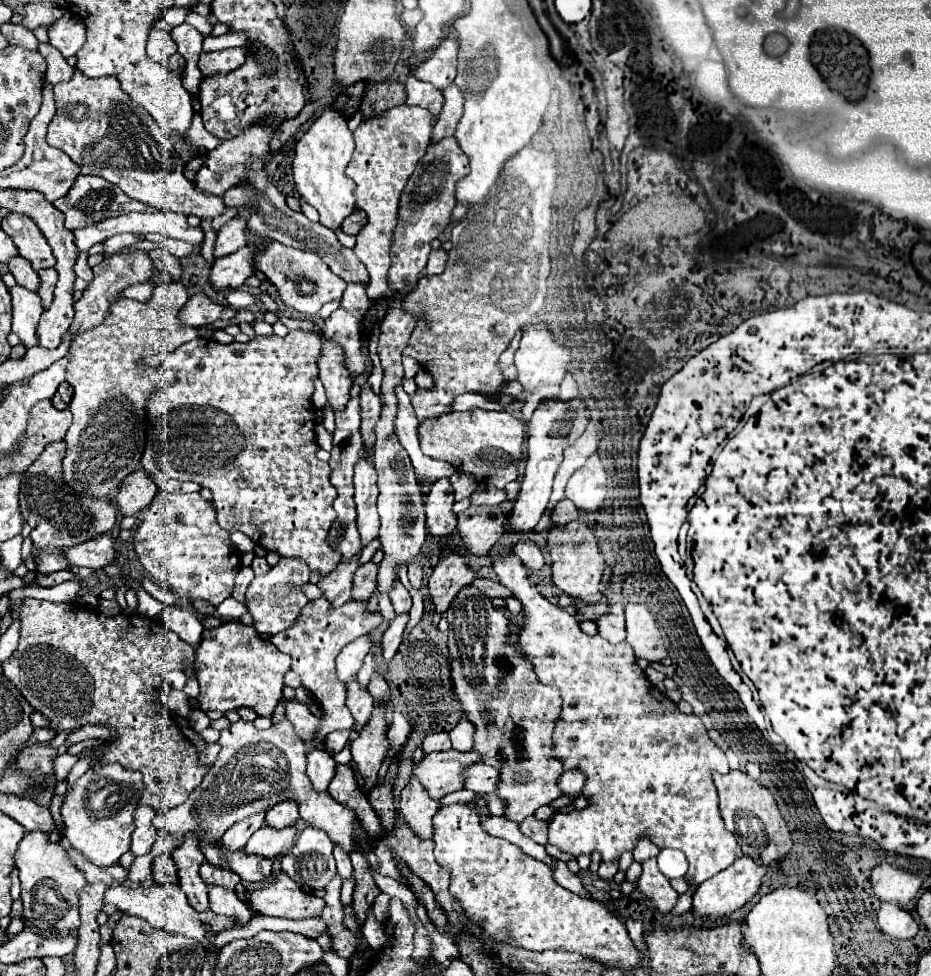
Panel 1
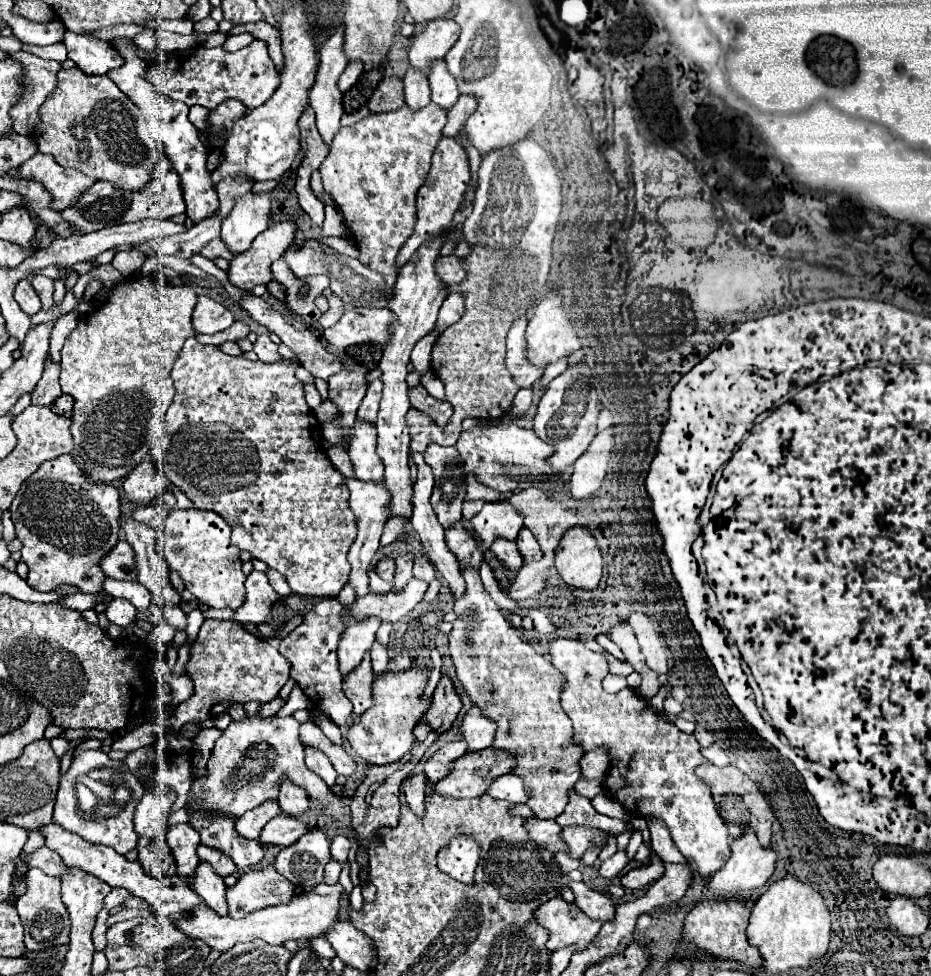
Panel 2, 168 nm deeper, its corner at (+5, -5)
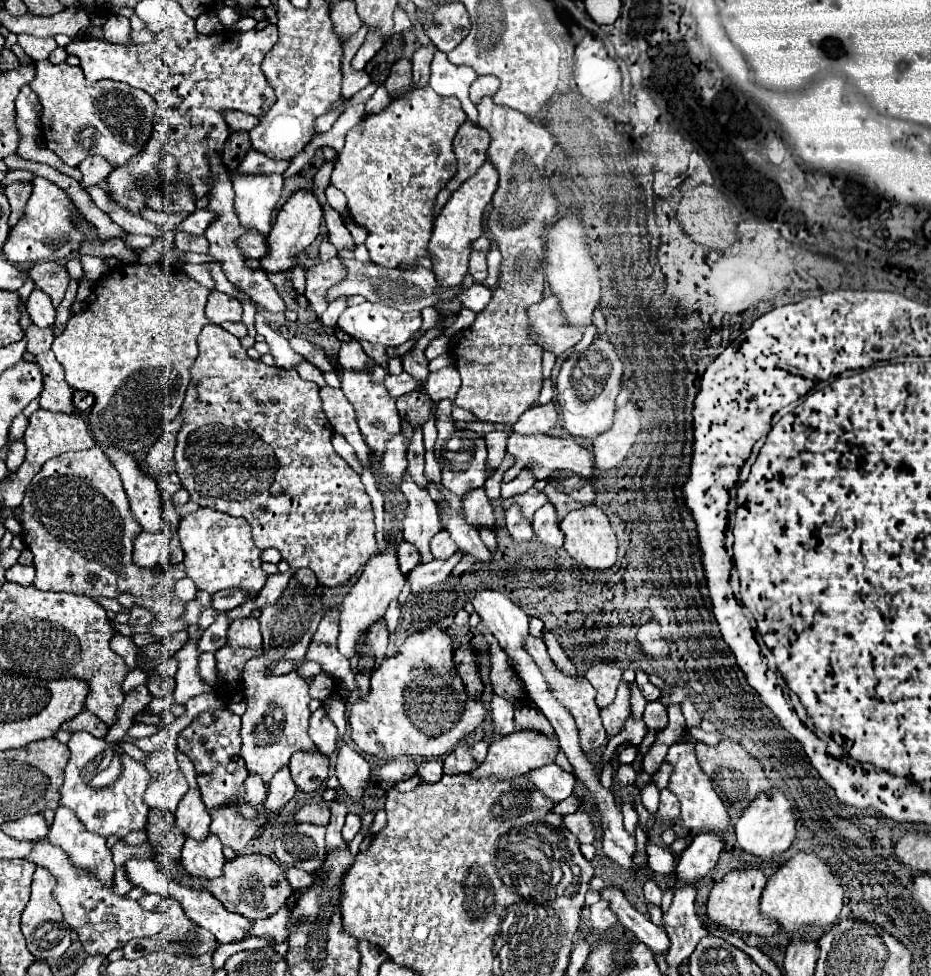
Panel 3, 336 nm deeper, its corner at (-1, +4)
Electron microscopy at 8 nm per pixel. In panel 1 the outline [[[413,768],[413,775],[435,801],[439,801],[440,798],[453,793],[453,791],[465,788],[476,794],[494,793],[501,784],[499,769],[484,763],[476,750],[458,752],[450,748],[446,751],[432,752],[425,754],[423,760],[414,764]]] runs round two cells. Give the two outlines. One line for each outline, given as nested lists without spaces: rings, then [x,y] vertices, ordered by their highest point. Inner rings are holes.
[[[450,750],[425,754],[420,763],[413,765],[413,775],[427,789],[430,797],[440,798],[465,789],[465,770],[474,763],[483,762],[476,750]]]
[[[481,762],[465,770],[465,788],[476,794],[497,792],[499,784],[501,775],[497,767]]]

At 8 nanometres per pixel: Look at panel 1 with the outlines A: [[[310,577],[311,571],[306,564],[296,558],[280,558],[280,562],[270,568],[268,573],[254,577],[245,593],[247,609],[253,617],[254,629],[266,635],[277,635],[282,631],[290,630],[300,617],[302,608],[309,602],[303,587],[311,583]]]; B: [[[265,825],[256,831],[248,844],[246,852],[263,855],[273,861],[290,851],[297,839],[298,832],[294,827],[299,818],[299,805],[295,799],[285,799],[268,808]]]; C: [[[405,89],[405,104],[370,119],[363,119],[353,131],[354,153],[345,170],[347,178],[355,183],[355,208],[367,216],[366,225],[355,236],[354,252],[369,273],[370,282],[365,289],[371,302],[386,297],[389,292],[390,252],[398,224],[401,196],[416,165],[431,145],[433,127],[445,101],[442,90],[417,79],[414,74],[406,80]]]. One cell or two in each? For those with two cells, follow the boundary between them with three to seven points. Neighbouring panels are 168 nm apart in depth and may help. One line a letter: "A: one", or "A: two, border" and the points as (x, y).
A: one
B: two, border (265, 824), (276, 828), (293, 826)
C: two, border (404, 104), (421, 106), (436, 116)

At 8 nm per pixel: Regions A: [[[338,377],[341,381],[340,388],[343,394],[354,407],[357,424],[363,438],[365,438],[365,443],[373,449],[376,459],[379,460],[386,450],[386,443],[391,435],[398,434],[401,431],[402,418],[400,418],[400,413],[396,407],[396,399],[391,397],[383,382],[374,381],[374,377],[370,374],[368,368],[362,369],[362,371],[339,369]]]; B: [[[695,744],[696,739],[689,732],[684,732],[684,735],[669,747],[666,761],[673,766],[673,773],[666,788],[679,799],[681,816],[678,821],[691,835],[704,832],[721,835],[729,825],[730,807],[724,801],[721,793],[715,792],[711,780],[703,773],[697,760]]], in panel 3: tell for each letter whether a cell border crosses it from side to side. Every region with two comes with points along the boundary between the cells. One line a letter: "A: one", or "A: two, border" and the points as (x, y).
A: one
B: one

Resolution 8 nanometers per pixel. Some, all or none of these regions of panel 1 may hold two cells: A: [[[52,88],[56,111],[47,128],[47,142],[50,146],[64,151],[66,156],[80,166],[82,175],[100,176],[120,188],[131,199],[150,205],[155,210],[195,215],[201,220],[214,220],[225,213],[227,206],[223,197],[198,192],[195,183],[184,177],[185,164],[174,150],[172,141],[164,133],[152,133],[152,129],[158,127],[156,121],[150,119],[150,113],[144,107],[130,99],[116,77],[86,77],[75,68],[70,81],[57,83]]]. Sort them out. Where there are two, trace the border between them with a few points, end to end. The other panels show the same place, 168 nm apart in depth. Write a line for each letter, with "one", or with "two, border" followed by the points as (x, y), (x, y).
A: one

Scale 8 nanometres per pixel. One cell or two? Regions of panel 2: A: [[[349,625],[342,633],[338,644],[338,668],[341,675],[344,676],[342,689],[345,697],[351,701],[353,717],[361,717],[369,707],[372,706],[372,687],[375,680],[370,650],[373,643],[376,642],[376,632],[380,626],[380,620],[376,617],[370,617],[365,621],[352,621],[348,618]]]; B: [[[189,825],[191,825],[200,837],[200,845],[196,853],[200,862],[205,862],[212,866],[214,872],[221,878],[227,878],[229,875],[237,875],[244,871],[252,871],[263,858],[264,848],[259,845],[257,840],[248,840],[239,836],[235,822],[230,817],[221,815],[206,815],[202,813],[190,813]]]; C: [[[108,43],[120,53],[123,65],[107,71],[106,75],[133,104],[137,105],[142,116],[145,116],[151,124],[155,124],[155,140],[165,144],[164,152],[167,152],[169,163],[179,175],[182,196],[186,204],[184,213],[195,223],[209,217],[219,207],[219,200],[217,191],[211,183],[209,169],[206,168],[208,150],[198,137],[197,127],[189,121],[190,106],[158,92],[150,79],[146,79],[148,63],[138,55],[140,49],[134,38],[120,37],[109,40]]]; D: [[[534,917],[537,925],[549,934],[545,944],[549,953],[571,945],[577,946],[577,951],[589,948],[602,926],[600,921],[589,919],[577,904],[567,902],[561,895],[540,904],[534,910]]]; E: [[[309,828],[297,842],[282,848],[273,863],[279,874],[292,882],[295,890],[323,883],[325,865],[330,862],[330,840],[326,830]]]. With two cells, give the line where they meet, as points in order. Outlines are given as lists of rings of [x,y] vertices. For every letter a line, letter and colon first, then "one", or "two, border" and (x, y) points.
A: two, border (369, 653), (367, 652), (360, 662), (344, 677)
B: two, border (200, 845), (204, 844), (222, 851), (234, 863), (239, 872)
C: one
D: one
E: one

